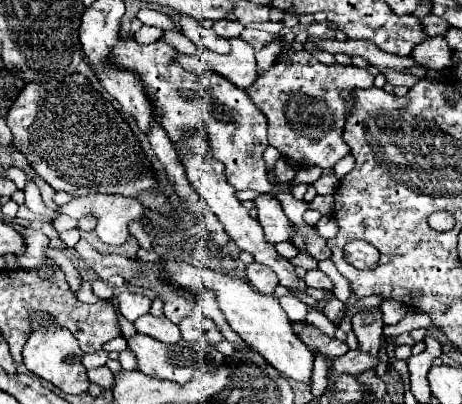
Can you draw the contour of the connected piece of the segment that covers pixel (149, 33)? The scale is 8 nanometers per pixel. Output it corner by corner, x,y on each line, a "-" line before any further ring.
142,25
142,29
138,29
138,31
134,33
134,39
136,39
140,45
146,45
146,43
152,43
152,41
160,39
162,33
164,33
164,31
158,29
158,27
146,27
146,25

